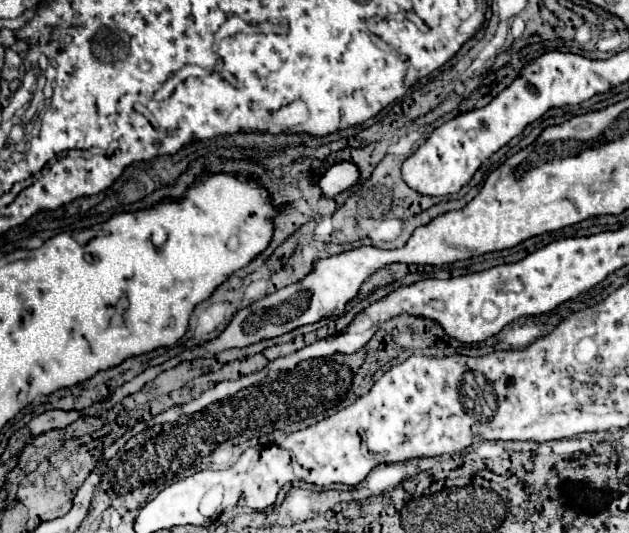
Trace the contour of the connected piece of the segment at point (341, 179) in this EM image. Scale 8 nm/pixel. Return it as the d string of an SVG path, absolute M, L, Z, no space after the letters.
M336 163L334 167L330 167L320 179L318 179L318 185L320 189L324 191L326 197L334 197L338 193L342 193L344 189L352 187L356 181L358 181L358 167L352 165L352 163Z

